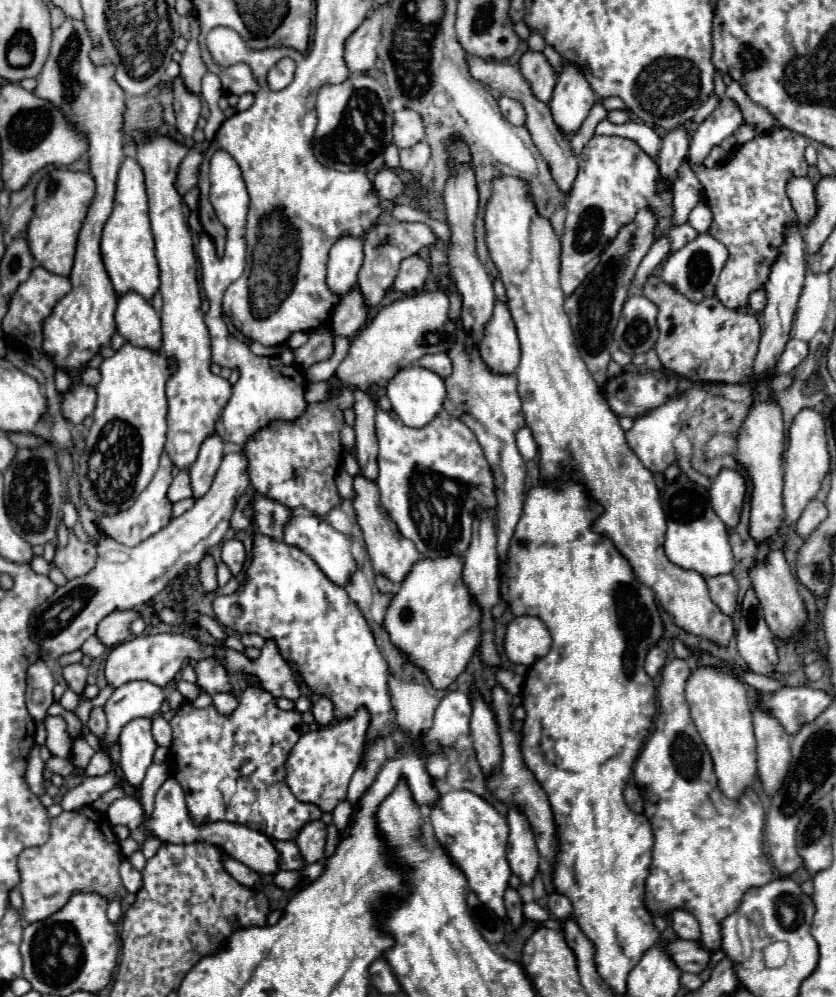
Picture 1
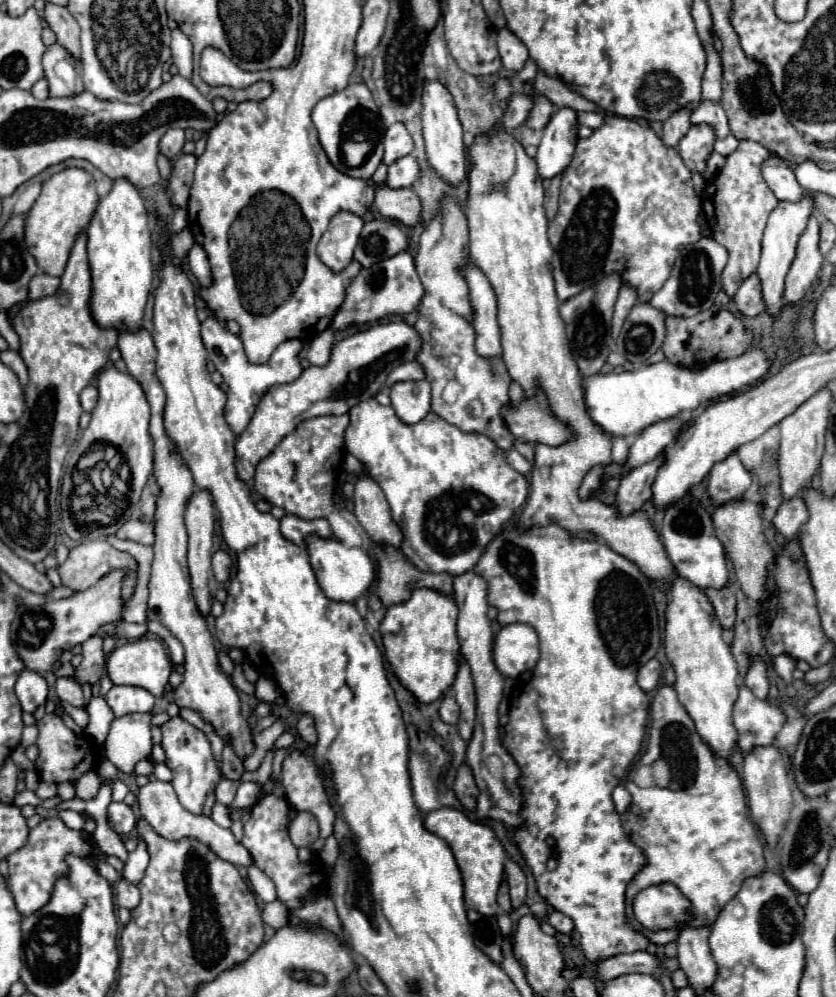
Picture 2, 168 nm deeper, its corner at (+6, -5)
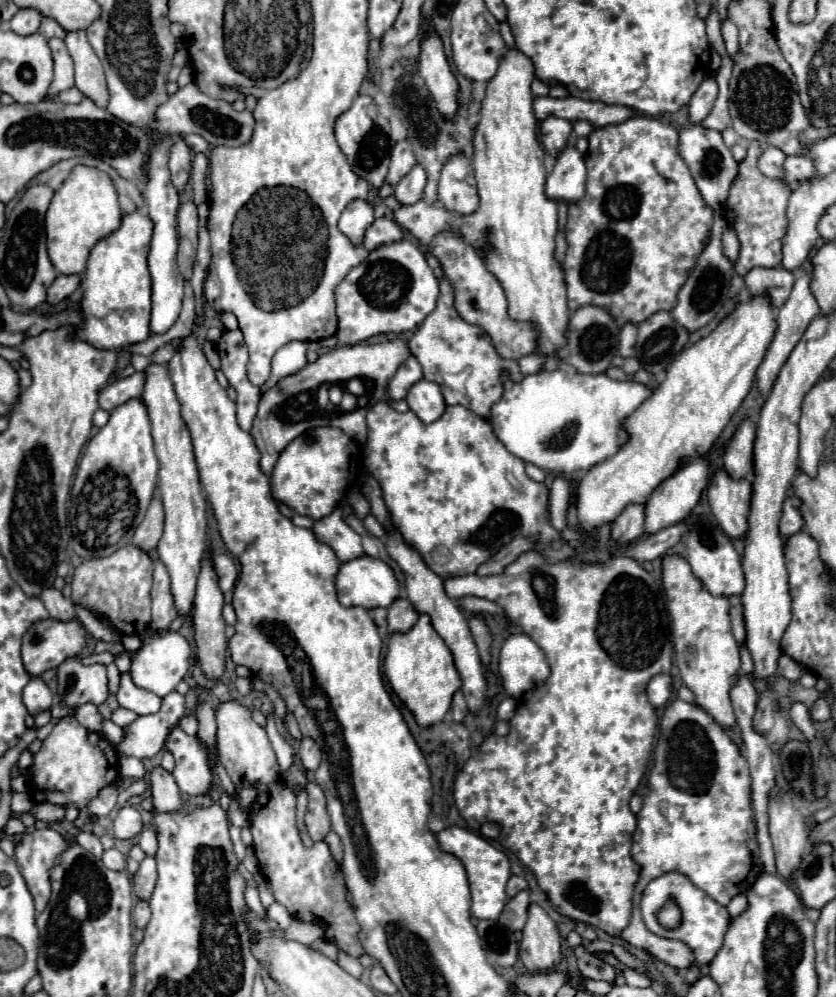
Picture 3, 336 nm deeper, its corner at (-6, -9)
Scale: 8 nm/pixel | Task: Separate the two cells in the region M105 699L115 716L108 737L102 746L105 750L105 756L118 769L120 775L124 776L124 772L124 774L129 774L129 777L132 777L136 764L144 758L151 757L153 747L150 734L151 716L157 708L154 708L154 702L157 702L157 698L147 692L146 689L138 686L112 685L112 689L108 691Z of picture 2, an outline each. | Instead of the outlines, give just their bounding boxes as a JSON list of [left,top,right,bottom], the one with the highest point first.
[[105,685,157,718],[102,713,152,777]]

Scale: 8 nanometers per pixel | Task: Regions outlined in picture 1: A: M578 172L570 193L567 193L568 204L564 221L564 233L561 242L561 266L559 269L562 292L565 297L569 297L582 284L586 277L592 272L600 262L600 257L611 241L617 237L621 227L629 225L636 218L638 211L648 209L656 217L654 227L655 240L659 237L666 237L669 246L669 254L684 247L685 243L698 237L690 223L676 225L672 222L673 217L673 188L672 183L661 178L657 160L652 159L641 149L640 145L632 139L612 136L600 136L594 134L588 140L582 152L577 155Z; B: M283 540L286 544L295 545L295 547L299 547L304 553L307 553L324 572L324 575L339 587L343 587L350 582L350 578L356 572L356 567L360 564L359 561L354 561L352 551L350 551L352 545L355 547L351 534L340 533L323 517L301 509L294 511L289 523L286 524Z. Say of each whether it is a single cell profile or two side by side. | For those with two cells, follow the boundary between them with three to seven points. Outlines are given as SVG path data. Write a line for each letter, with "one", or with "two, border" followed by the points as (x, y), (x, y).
A: one
B: one

